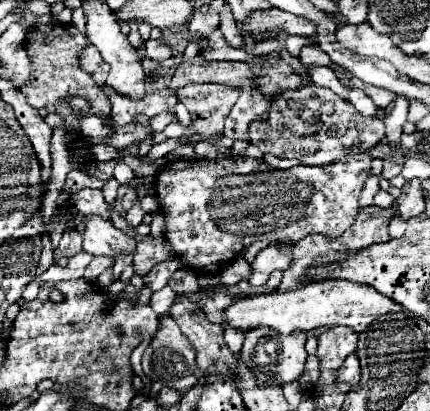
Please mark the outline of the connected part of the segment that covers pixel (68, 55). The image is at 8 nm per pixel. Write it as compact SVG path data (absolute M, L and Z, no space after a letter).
M72 23L56 25L49 34L35 32L27 36L29 46L27 52L33 60L33 78L21 86L21 92L27 96L27 102L31 102L33 108L47 108L55 106L56 112L60 114L65 122L65 130L68 134L80 134L80 118L65 100L69 96L83 96L90 104L92 114L101 118L108 118L111 114L111 102L100 86L79 66L79 50L87 45L86 37L80 33Z

